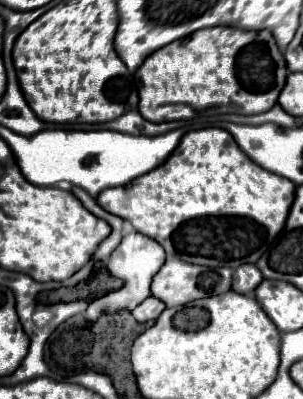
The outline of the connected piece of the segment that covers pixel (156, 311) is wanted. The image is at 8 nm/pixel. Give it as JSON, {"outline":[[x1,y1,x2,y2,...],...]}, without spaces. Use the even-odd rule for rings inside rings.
{"outline":[[149,296,147,300,143,300,143,302,133,310,133,316,135,316,139,322,151,322,151,320,157,320,163,310,165,310,165,302,161,302,161,300,155,298,155,296]]}

